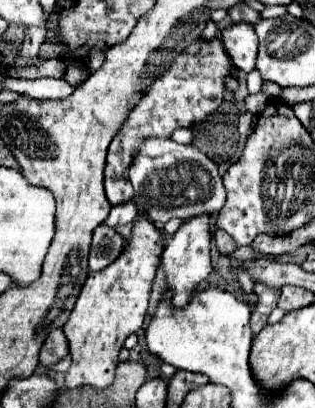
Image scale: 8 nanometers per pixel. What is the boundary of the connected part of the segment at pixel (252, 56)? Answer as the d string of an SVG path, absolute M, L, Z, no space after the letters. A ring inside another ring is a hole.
M232 23L222 31L222 45L238 69L242 69L244 73L250 73L254 69L258 51L258 37L254 33L254 25Z

